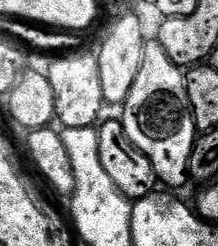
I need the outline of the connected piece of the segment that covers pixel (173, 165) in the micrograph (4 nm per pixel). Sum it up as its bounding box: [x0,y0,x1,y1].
[120,42,196,189]

